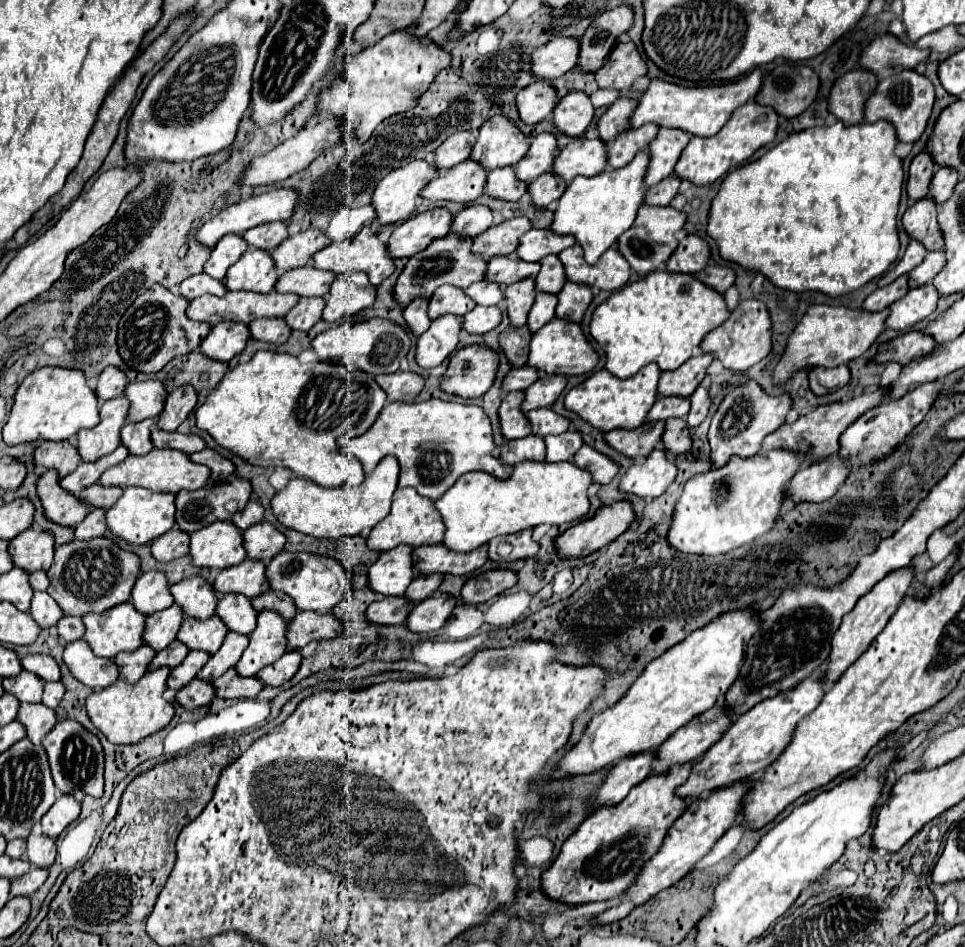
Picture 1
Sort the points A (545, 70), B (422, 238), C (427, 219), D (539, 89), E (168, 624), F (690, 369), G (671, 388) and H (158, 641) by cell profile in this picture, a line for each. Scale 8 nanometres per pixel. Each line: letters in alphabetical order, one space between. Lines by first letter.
A
B C
D
E H
F G

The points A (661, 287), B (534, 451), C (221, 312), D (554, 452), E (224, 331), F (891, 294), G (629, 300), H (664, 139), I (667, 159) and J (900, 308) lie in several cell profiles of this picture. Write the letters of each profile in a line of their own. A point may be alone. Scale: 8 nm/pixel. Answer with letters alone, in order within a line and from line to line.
A G
B
C
D
E
F
H I
J

